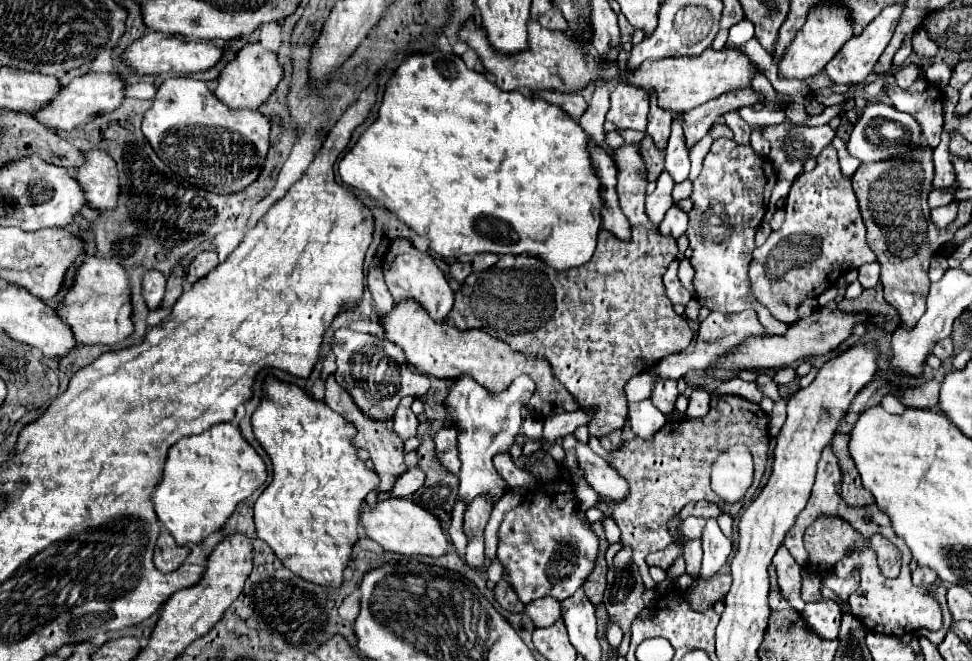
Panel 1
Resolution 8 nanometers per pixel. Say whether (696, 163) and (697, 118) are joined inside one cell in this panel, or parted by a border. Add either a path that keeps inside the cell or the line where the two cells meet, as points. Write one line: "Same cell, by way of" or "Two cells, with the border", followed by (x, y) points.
Two cells, with the border (689, 152), (692, 151), (692, 148), (705, 135), (709, 133)

